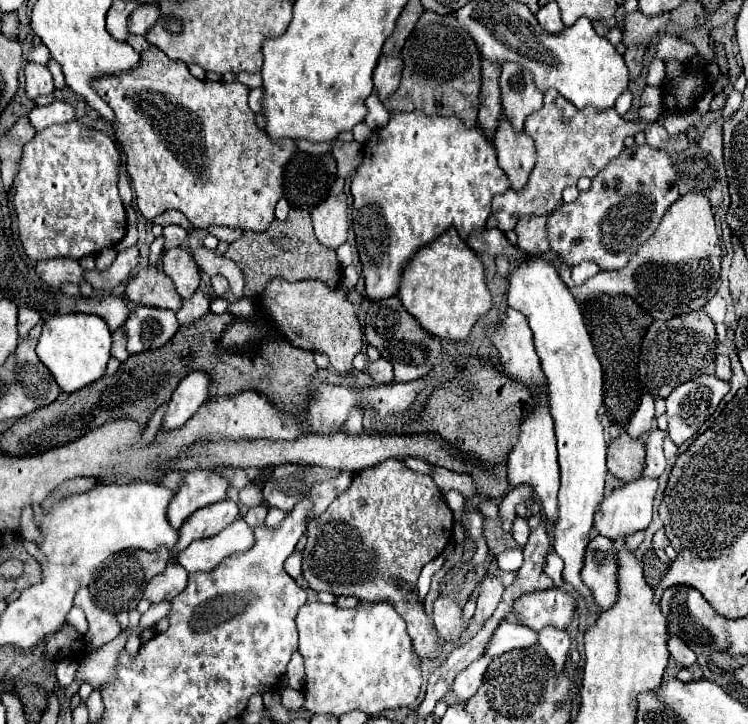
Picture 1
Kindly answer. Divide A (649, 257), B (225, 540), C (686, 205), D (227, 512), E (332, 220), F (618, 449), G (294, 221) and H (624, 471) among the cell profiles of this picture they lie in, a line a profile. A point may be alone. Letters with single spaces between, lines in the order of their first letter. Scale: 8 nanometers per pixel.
A C
B
D
E
F H
G

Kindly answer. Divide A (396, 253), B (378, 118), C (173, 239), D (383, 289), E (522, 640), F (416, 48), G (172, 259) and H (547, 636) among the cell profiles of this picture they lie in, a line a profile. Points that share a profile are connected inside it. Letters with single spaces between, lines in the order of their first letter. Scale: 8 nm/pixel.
A D
B
C
E
F
G
H

